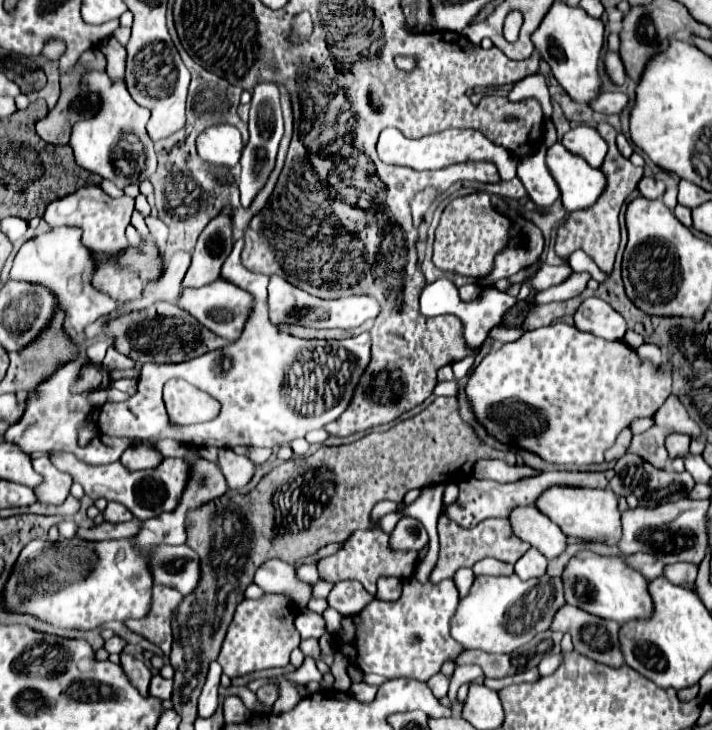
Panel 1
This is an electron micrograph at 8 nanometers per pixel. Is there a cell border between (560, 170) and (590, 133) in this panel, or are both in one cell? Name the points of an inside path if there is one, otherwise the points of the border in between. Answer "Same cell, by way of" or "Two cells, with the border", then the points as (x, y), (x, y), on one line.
Two cells, with the border (559, 141), (569, 152), (578, 154), (593, 168), (599, 169)

